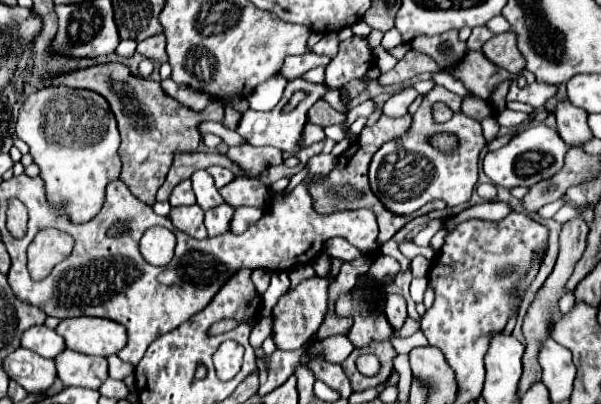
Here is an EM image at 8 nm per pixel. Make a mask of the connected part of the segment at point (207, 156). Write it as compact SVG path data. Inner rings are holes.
M179 152L175 156L175 160L173 160L173 166L171 166L169 174L167 174L167 180L163 182L163 186L157 192L157 200L159 202L169 200L171 190L181 180L187 180L187 178L191 178L191 174L195 170L203 170L203 168L213 166L213 164L229 168L231 172L235 172L235 176L243 174L243 172L239 172L239 168L235 168L235 164L231 164L231 160L229 160L227 154L217 154L217 152L193 152L193 154L191 152Z

